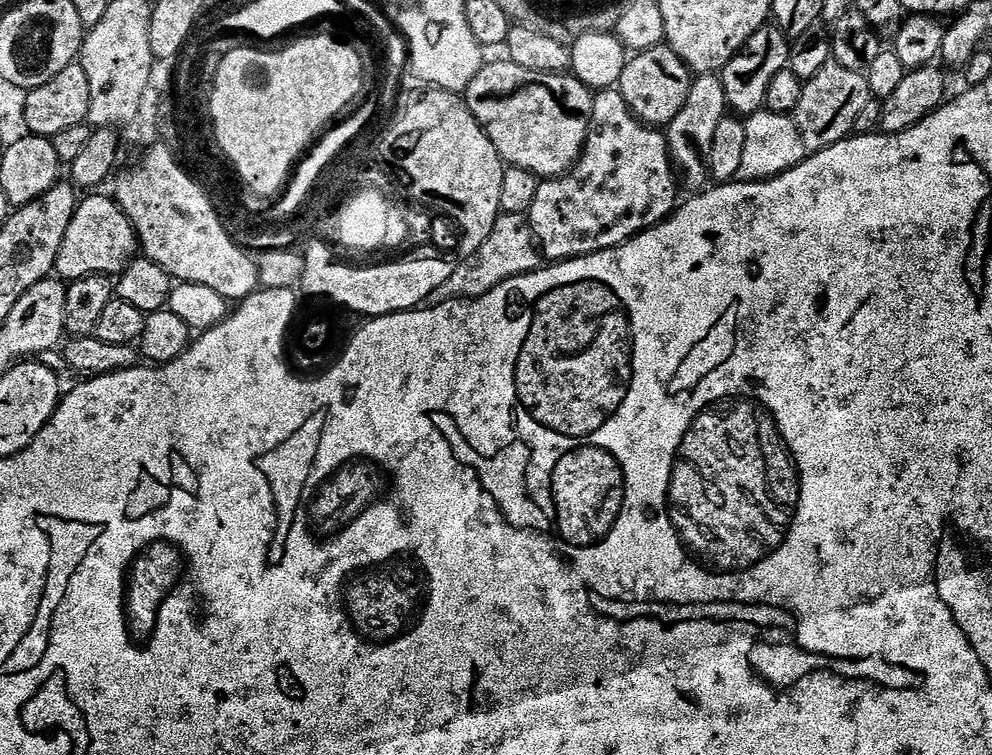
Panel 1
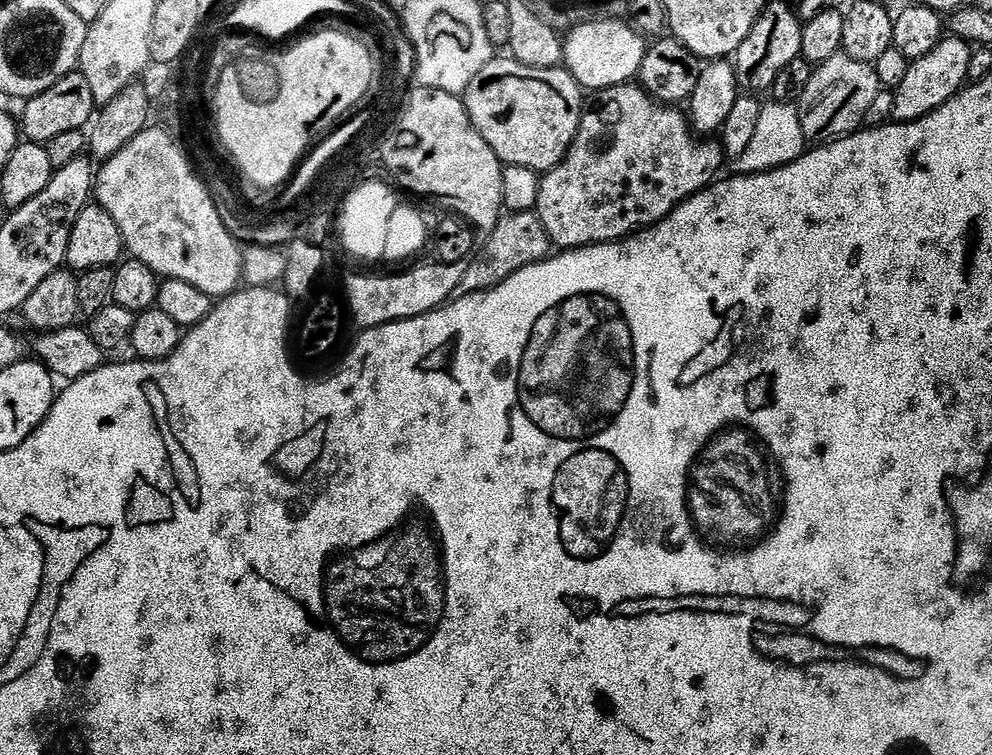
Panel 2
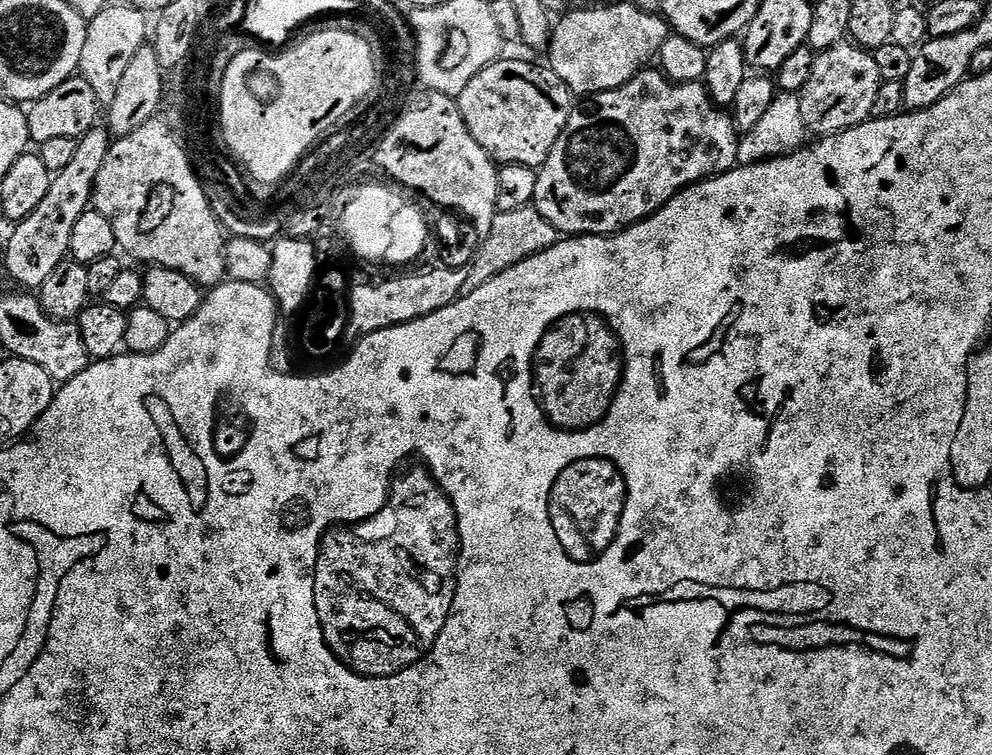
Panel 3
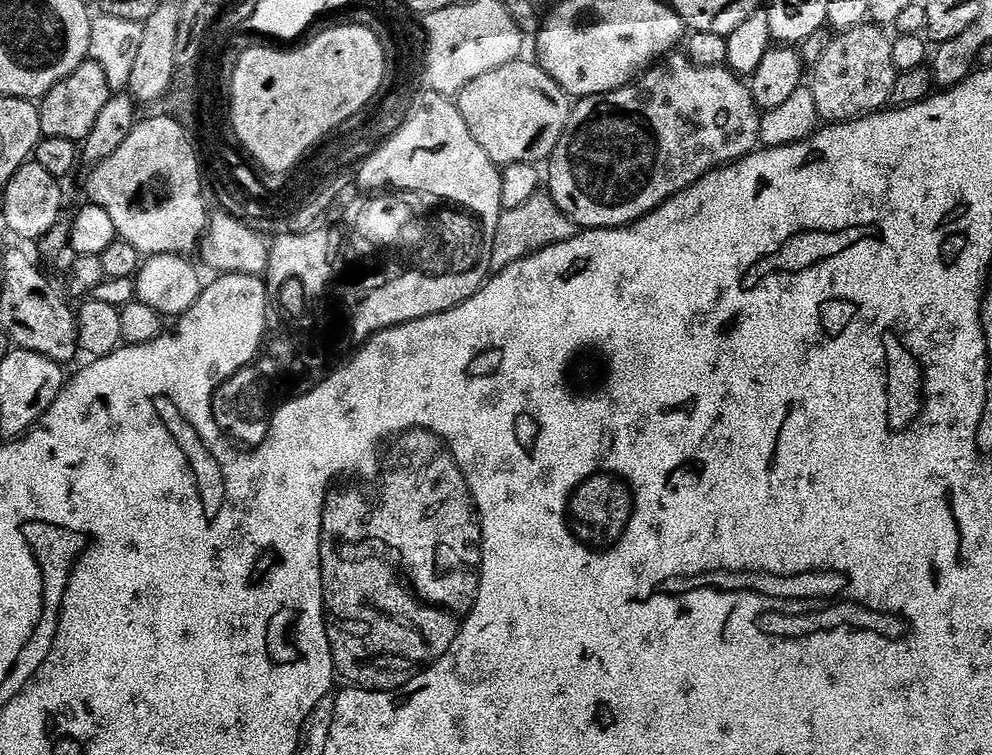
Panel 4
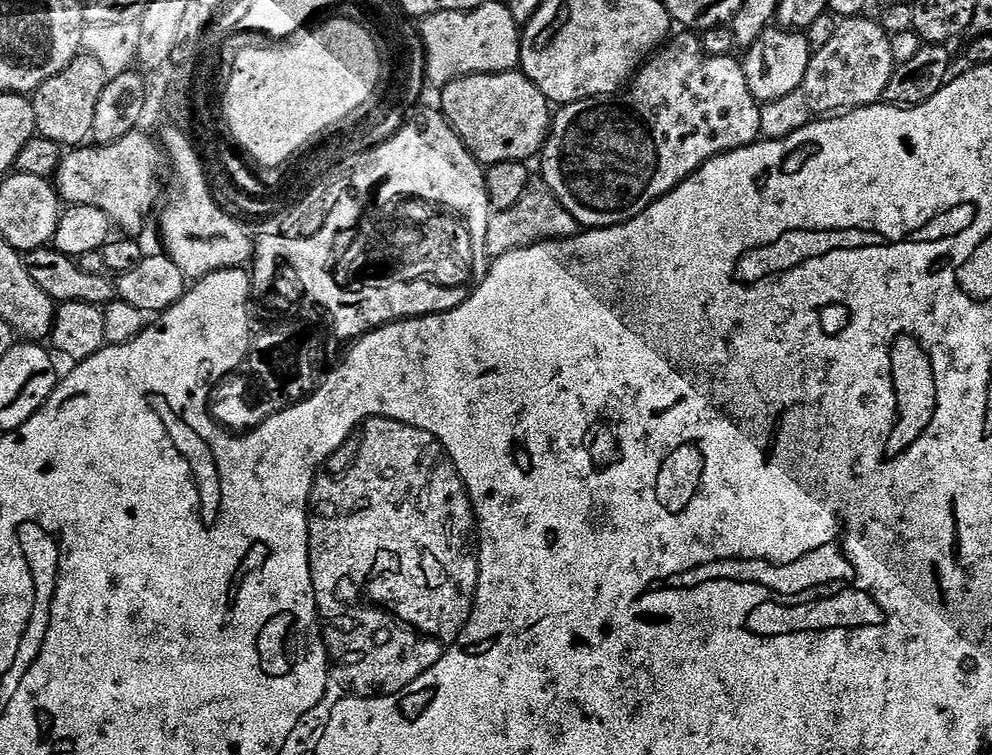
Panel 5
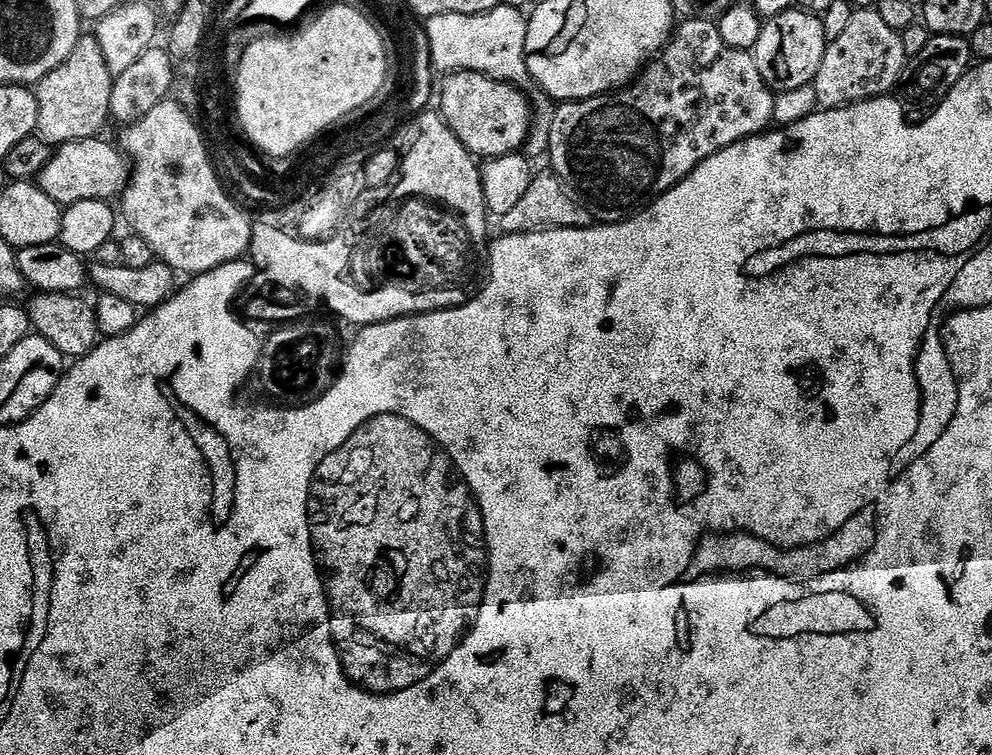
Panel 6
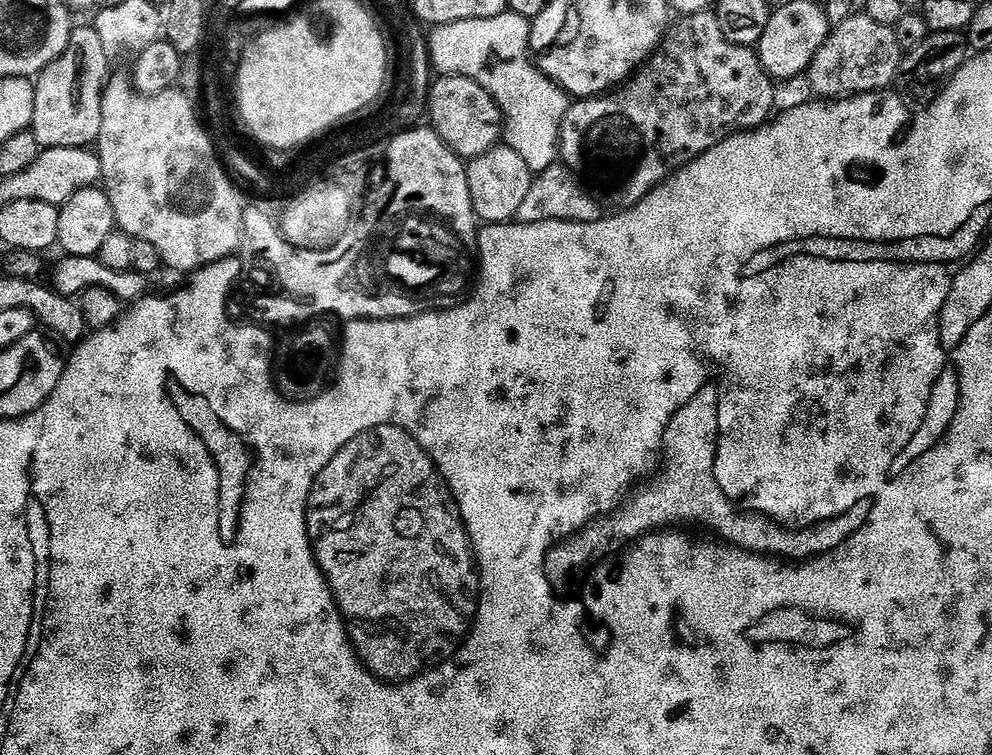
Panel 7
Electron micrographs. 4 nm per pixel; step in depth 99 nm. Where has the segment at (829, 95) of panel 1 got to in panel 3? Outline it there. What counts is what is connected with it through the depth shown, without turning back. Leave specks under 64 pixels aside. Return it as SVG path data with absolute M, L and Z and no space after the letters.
M841 42L815 57L812 73L799 93L803 118L813 137L823 138L863 124L873 115L880 100L882 79L875 55L852 42Z

